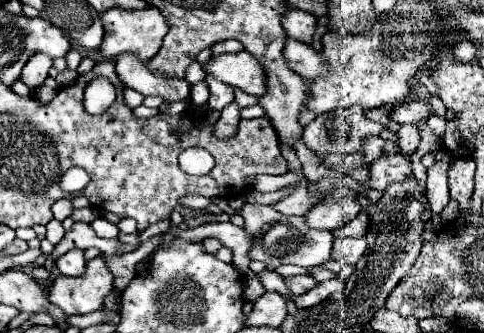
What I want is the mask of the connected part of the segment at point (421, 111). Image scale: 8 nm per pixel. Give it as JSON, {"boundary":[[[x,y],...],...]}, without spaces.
{"boundary":[[[409,100],[391,112],[391,120],[395,120],[397,124],[419,124],[421,120],[427,120],[429,114],[431,114],[429,104]]]}

